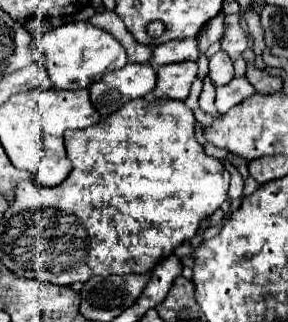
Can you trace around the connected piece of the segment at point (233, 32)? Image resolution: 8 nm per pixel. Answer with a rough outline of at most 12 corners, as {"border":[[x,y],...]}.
{"border":[[228,16],[230,28],[222,50],[232,58],[248,48],[248,34],[238,26],[238,16]]}

